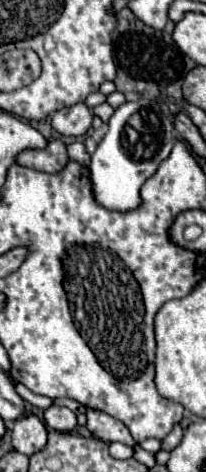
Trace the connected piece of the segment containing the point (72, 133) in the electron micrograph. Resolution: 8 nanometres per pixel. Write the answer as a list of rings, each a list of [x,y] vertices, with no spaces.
[[[75,103],[73,107],[59,109],[53,115],[51,125],[57,133],[61,133],[65,137],[81,137],[91,127],[91,121],[93,121],[93,115],[91,115],[89,107],[85,103]]]

